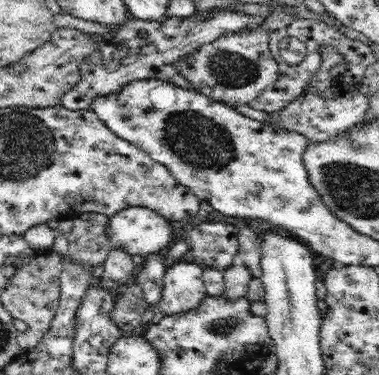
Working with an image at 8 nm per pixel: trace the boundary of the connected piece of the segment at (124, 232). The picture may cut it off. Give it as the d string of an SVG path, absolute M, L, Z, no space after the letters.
M134 206L116 211L106 219L105 235L107 244L112 250L122 250L131 256L142 256L156 251L166 250L174 242L168 221L156 212L142 207Z

